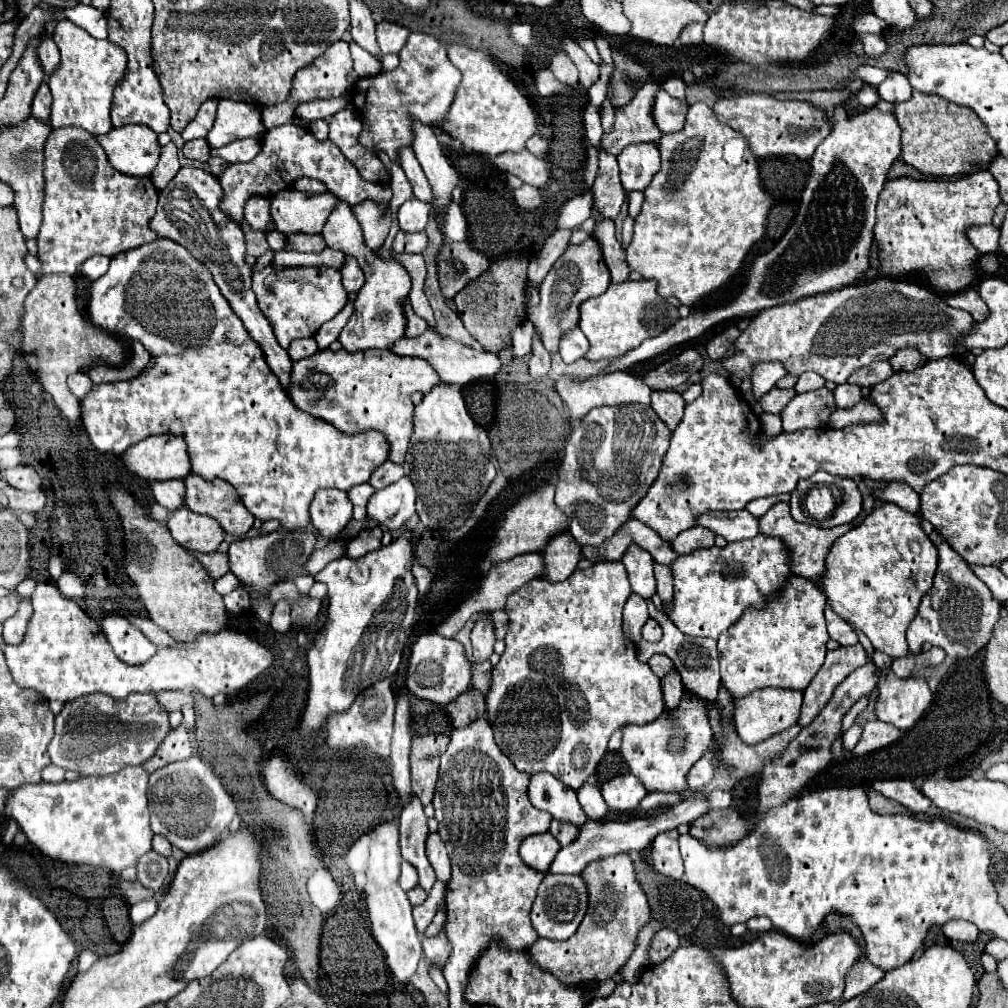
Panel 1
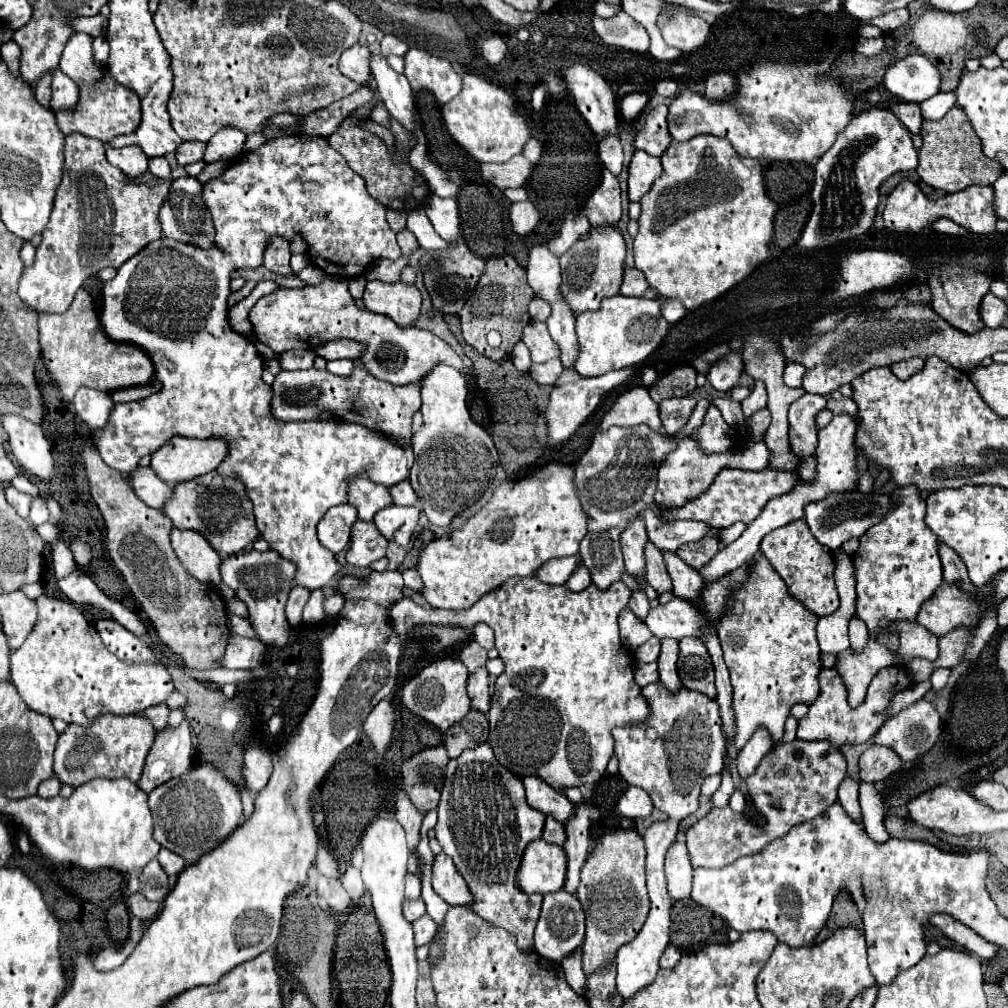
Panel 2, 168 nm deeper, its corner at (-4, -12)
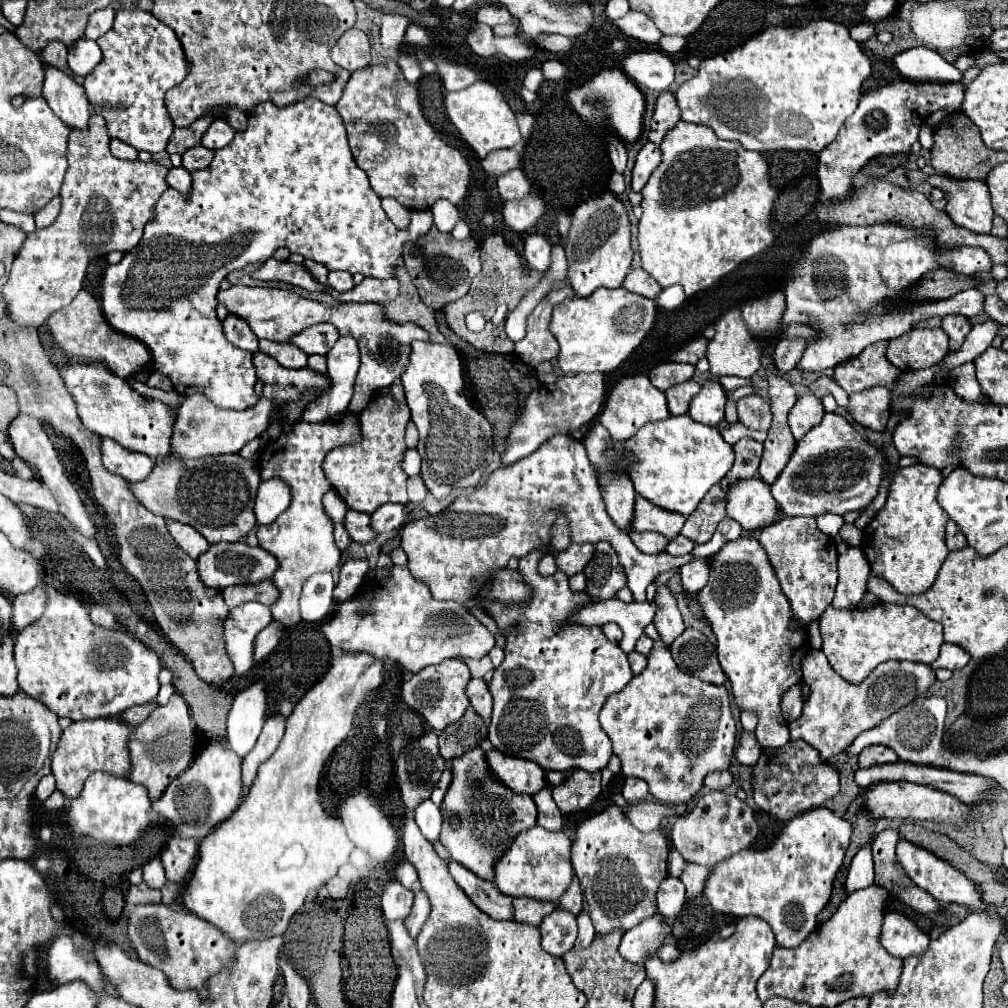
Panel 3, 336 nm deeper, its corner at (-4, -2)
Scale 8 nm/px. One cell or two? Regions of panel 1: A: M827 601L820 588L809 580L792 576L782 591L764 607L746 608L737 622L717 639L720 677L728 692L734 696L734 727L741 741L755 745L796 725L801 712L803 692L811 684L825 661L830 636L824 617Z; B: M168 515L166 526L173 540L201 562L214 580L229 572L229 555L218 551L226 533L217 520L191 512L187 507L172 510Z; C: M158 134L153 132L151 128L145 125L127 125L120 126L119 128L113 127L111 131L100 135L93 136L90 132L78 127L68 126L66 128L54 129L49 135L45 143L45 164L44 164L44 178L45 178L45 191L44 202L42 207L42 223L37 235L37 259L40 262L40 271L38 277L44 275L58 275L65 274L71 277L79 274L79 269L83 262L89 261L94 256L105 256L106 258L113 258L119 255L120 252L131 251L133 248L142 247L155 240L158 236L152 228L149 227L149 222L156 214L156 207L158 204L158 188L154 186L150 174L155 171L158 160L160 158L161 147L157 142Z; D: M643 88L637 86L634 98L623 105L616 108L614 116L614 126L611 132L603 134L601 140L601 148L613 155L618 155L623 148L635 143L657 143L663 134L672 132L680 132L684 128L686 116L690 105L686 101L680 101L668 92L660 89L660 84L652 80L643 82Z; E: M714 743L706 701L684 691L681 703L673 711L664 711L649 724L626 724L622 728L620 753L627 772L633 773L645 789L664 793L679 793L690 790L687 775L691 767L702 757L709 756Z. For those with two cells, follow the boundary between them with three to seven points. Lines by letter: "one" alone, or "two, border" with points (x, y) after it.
A: two, border (802, 693), (797, 689), (763, 687), (735, 699)
B: two, border (185, 550), (190, 549), (201, 553), (217, 551)
C: two, border (96, 136), (96, 141), (105, 152), (109, 163), (116, 170), (128, 175), (149, 176)
D: two, border (660, 89), (655, 93), (654, 101), (651, 105), (651, 114), (656, 126), (663, 133)
E: one

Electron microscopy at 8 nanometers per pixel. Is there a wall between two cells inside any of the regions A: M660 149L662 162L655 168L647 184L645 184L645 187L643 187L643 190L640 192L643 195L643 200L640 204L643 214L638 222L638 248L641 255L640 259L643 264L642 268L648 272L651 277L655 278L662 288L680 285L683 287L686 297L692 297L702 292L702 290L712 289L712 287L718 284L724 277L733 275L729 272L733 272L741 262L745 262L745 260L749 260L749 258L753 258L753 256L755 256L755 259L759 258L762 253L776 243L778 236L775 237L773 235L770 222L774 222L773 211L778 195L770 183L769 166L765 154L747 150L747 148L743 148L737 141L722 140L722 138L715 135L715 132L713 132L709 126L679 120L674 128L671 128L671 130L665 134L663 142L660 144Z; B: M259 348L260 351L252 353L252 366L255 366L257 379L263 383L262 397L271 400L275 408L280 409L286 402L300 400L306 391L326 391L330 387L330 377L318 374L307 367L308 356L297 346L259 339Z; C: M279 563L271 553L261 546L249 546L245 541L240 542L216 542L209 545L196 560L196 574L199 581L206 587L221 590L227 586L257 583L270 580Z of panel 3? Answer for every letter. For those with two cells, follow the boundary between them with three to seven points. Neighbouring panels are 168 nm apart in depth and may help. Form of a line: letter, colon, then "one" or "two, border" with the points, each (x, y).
A: one
B: two, border (260, 351), (270, 355), (279, 364), (287, 368), (298, 369), (306, 367)
C: one

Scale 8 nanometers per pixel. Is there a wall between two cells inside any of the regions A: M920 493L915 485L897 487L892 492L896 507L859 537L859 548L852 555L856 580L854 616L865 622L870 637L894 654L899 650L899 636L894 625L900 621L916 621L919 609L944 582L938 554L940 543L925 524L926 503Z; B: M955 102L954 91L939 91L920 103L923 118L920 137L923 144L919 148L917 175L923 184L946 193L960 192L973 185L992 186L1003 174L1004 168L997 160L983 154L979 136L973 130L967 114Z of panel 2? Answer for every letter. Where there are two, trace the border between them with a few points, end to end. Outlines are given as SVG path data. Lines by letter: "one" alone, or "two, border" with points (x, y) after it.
A: one
B: two, border (954, 105), (939, 119), (923, 119)

